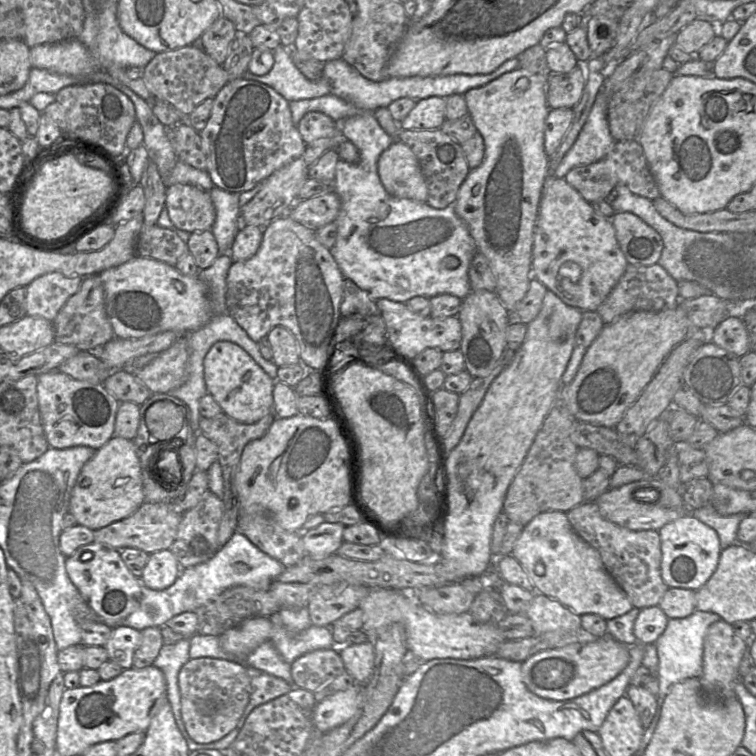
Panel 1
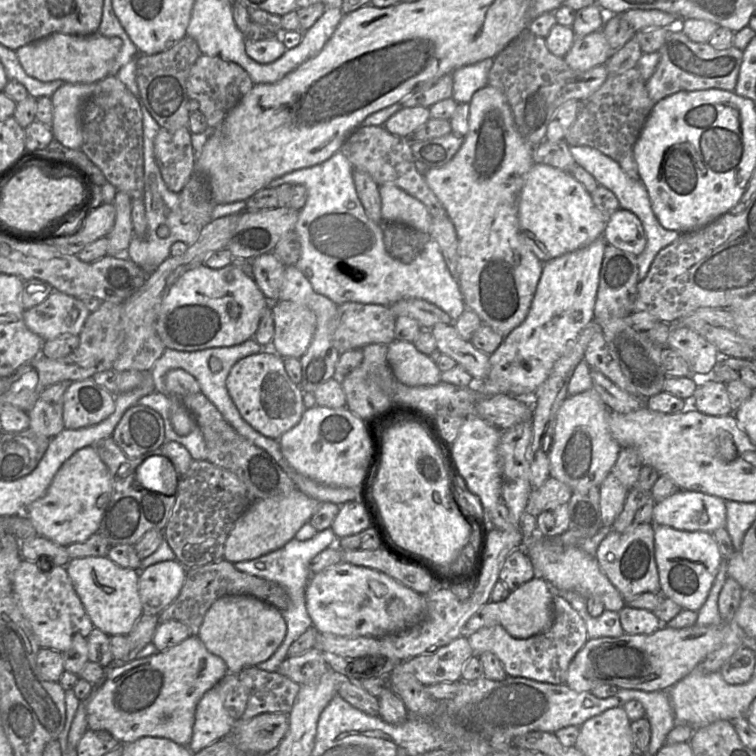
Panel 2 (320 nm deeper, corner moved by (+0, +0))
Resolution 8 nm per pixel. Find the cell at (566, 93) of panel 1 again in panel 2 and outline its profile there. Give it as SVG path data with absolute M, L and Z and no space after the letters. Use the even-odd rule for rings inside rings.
M600 29L586 36L576 36L563 59L571 69L584 72L596 66L605 65L612 52Z

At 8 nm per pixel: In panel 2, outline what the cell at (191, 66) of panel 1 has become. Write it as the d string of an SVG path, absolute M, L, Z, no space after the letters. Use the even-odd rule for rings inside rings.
M202 54L190 70L187 94L189 99L199 102L199 110L205 115L209 129L215 129L253 86L248 72L239 64Z

